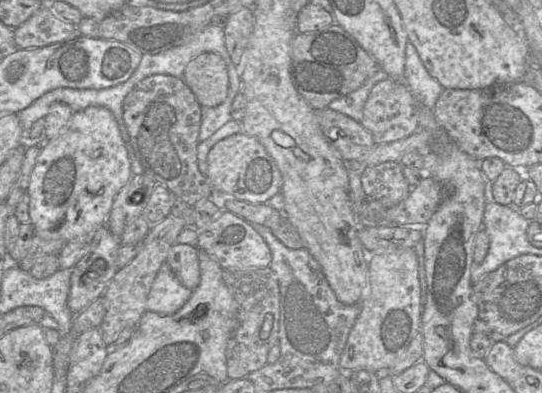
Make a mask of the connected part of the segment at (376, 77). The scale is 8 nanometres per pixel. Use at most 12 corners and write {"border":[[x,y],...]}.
{"border":[[380,70],[356,91],[327,108],[360,122],[372,88],[387,79]]}

